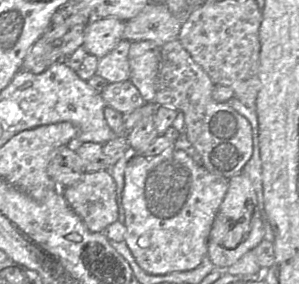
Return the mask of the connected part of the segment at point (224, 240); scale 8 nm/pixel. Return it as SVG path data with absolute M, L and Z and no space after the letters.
M238 173L229 179L228 189L218 209L208 239L207 256L215 267L230 267L263 239L261 212L249 178Z

